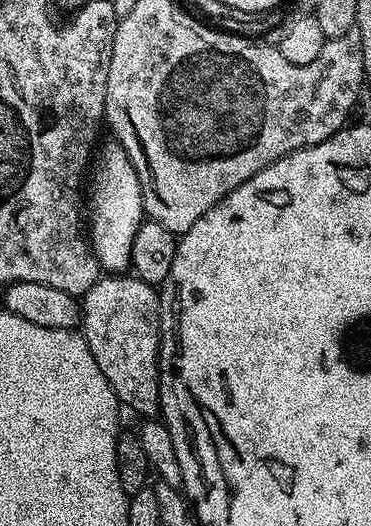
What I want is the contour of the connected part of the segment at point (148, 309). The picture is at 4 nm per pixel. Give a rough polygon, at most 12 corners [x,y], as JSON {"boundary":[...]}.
{"boundary":[[106,274],[81,297],[96,366],[138,418],[159,415],[155,285]]}

